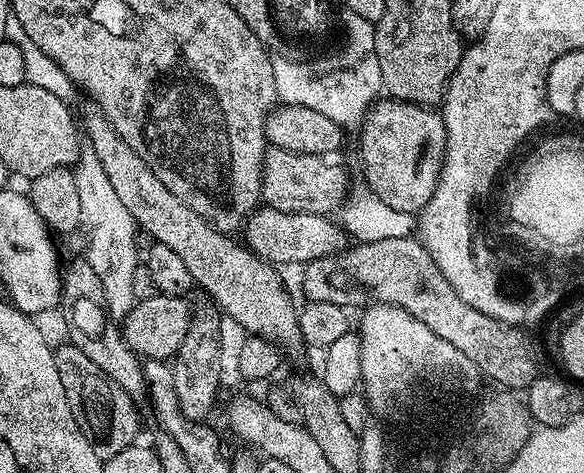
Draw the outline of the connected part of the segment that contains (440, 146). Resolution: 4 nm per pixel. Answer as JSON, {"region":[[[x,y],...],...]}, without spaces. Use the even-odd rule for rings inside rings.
{"region":[[[382,97],[369,104],[361,123],[358,151],[362,154],[362,175],[375,195],[373,198],[393,209],[421,212],[432,197],[436,176],[442,169],[446,154],[446,130],[441,114],[426,105],[401,103],[399,99]],[[429,147],[431,172],[422,171],[422,158]]]}

